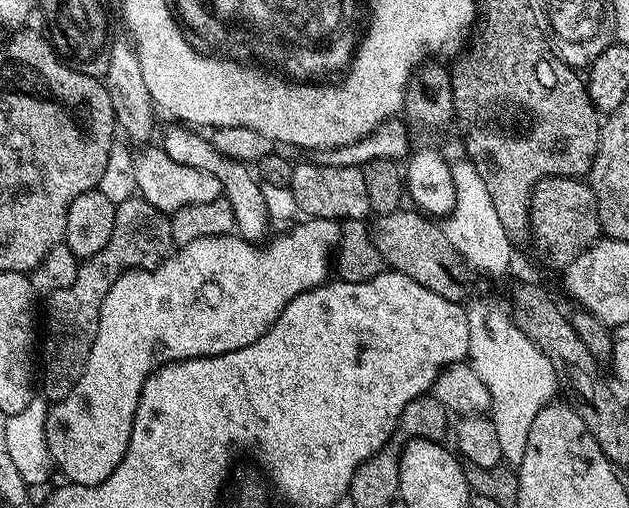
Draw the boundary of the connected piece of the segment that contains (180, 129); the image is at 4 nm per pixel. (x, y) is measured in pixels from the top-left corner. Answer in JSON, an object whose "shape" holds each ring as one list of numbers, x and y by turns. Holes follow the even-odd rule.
{"shape":[[173,122,170,125,170,128,162,134,161,140,159,136,160,148,183,166,192,166,194,170,215,174,215,178,219,178,221,183,224,199,231,202,231,210,235,214,237,223,236,235,254,242,264,241,266,239,265,231,271,227,271,221,265,213,267,206,263,202,262,183,257,179,254,169,246,161,227,158,213,145,213,141,208,135,180,122],[200,134,205,136,200,136]]}

